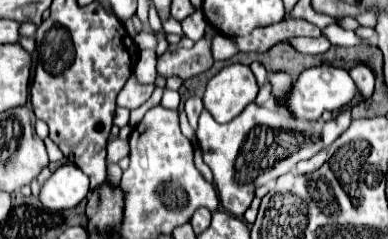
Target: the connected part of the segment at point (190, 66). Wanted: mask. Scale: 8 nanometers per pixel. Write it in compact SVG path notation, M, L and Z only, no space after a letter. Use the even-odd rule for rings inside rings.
M206 27L204 39L196 41L192 49L178 49L174 53L164 53L158 59L158 75L170 77L178 75L185 81L198 73L204 73L212 67L214 59L210 55L210 37L216 35L212 27Z

